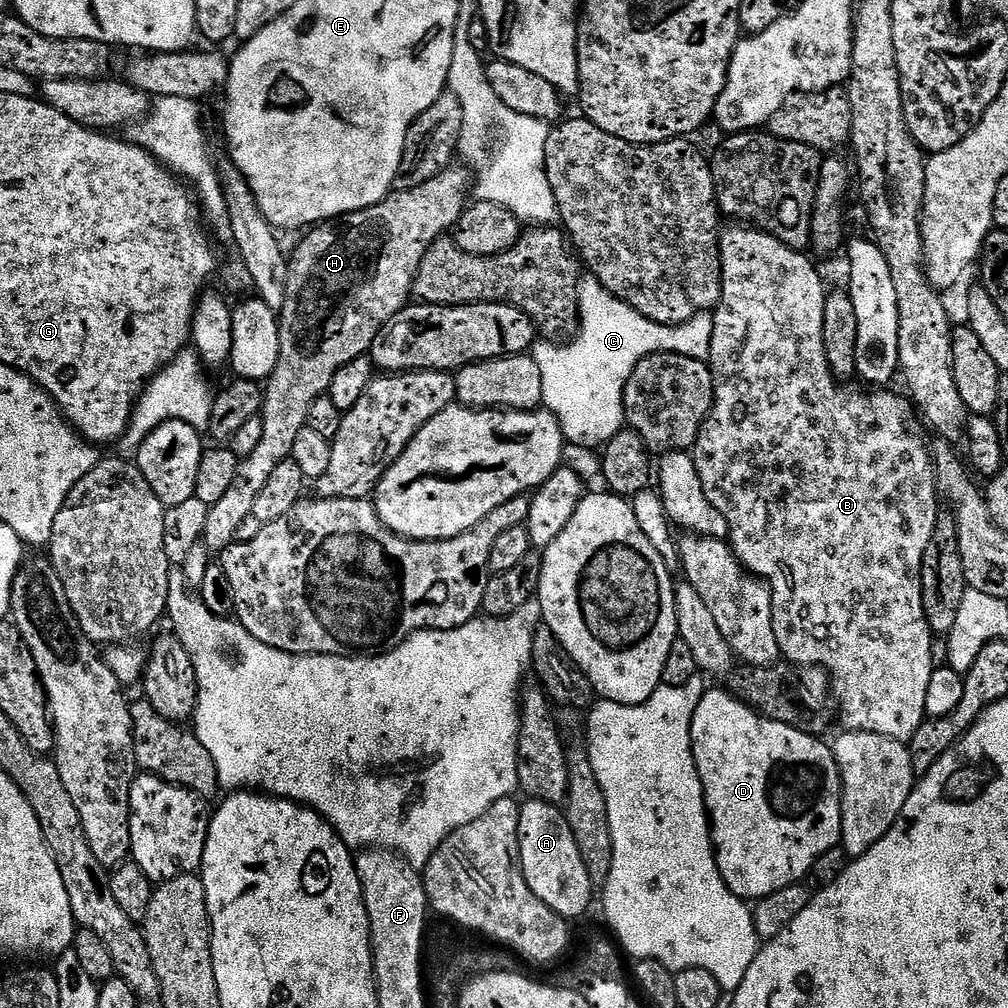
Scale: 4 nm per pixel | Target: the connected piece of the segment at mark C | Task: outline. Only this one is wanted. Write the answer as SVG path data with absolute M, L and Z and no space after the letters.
M581 279L576 290L580 337L569 348L541 339L535 345L534 359L538 362L538 370L542 370L543 407L558 418L560 427L564 429L565 441L571 447L573 444L576 448L600 450L625 427L624 387L630 374L638 366L638 362L646 359L653 352L681 351L685 347L683 345L685 329L680 326L658 324L646 318L629 304L607 292L596 279L587 279Z

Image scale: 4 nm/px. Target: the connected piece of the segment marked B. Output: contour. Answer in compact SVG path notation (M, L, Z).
M740 226L744 228L732 228L723 233L720 238L720 274L722 277L722 299L715 309L712 320L712 345L708 348L706 363L712 370L712 411L709 412L707 420L700 427L700 433L695 444L690 449L690 455L697 466L698 478L702 482L702 490L705 491L709 502L725 516L730 533L730 547L735 552L740 563L752 573L753 576L760 577L767 583L768 589L772 591L772 621L774 622L774 638L778 638L780 655L786 661L789 660L797 666L820 665L831 675L831 683L834 685L834 692L840 695L840 720L844 723L843 727L851 732L874 732L889 736L895 740L911 741L913 734L918 730L918 726L926 719L926 690L930 687L930 674L934 667L932 661L932 640L934 633L924 620L924 607L922 606L922 582L920 581L920 570L924 565L924 555L926 546L936 529L938 511L936 512L936 500L938 501L938 489L936 487L936 474L932 471L930 452L914 433L908 429L908 424L904 421L904 404L895 396L892 390L876 390L873 396L867 396L864 392L855 392L852 386L841 386L832 374L832 368L828 365L826 350L824 349L824 339L822 338L822 314L824 313L824 297L826 287L824 280L820 277L820 272L804 257L803 251L786 246L778 237L772 233L763 231L755 226Z

